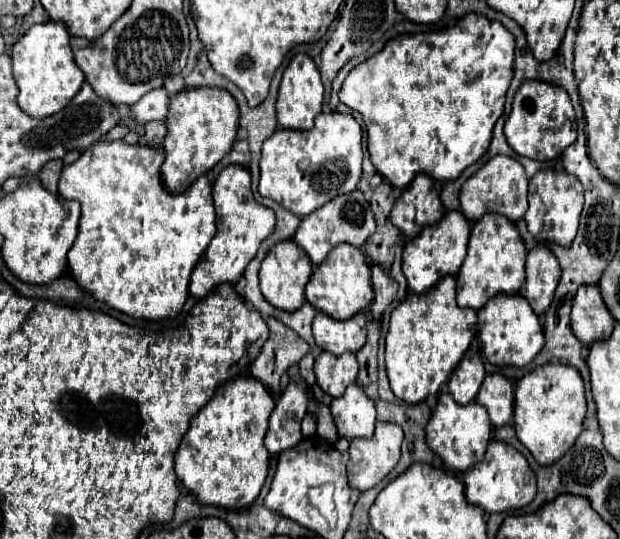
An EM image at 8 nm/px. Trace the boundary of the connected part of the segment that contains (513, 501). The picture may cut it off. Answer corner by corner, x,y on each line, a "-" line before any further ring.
493,440
491,446
487,446
487,454
481,462
477,462
471,470
463,472
463,484
467,502
481,506
485,512
507,512
527,506
537,492
535,474
529,468
523,454
519,454
513,446

